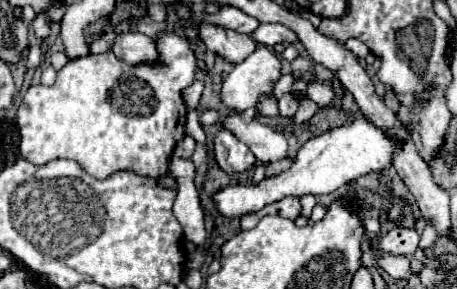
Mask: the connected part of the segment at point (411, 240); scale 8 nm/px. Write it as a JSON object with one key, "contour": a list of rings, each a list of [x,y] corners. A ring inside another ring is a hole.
{"contour":[[[394,227],[384,237],[378,237],[376,241],[370,241],[370,247],[378,249],[378,251],[392,253],[392,255],[412,257],[414,251],[418,249],[418,243],[420,243],[420,235],[416,233],[416,229]]]}

